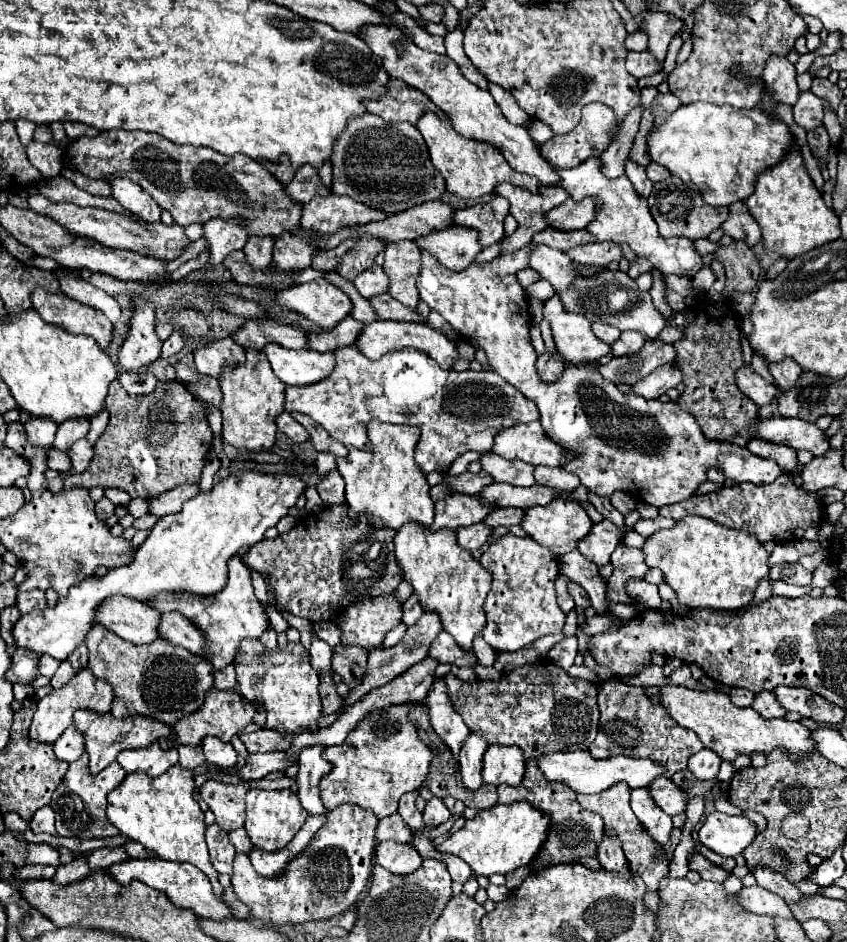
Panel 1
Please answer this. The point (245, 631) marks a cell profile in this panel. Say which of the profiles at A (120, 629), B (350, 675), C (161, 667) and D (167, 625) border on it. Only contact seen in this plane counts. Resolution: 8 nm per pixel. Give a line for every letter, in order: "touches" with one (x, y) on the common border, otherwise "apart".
A: touches (153, 607)
B: apart
C: touches (209, 662)
D: touches (192, 623)

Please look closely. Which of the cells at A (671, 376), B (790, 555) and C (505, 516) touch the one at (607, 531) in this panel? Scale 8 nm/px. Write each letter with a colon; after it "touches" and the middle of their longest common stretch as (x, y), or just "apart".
A: apart
B: apart
C: apart

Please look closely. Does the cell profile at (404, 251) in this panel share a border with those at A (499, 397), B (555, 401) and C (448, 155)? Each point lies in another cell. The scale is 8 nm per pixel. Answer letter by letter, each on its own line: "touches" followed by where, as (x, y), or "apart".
A: apart
B: touches (418, 273)
C: apart

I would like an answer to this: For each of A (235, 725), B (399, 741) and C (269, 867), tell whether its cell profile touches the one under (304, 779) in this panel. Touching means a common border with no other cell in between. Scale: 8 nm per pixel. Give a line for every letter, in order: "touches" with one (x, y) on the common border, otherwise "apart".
A: apart
B: touches (321, 778)
C: touches (317, 814)

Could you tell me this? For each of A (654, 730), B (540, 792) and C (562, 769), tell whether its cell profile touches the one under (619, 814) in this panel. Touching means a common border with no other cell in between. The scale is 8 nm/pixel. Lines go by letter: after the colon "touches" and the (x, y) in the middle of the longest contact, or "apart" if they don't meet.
A: apart
B: touches (591, 812)
C: touches (606, 788)

